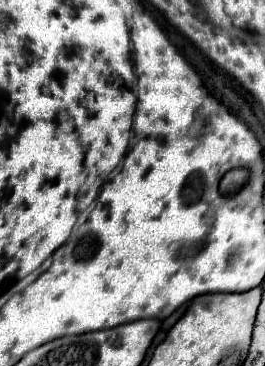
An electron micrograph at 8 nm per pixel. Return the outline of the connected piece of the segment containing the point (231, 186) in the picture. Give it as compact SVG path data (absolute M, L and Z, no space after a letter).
M232 169L232 171L228 171L228 173L222 177L222 181L220 181L220 191L222 191L224 195L230 195L230 193L238 191L238 189L246 183L246 179L248 179L248 171L246 171L246 169Z

